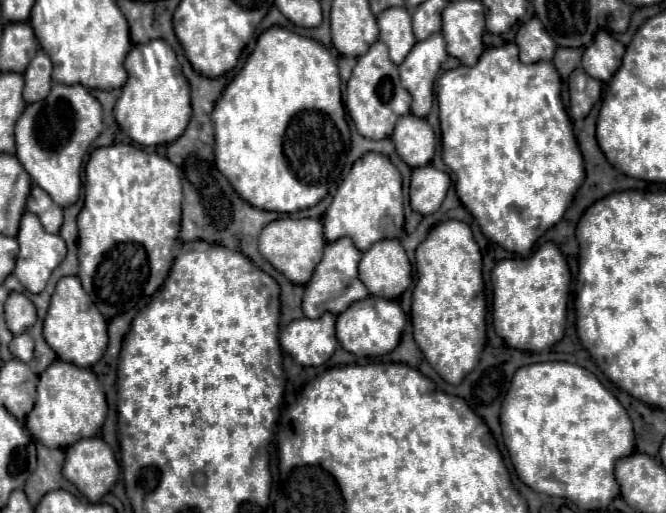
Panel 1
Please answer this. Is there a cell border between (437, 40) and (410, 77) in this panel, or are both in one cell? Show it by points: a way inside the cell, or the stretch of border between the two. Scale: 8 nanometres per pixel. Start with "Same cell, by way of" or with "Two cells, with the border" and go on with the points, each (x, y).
Same cell, by way of (420, 54), (412, 77)

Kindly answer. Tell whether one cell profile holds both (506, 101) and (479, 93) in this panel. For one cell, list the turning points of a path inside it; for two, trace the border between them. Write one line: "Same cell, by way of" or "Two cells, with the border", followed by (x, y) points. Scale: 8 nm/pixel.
Same cell, by way of (495, 89)

